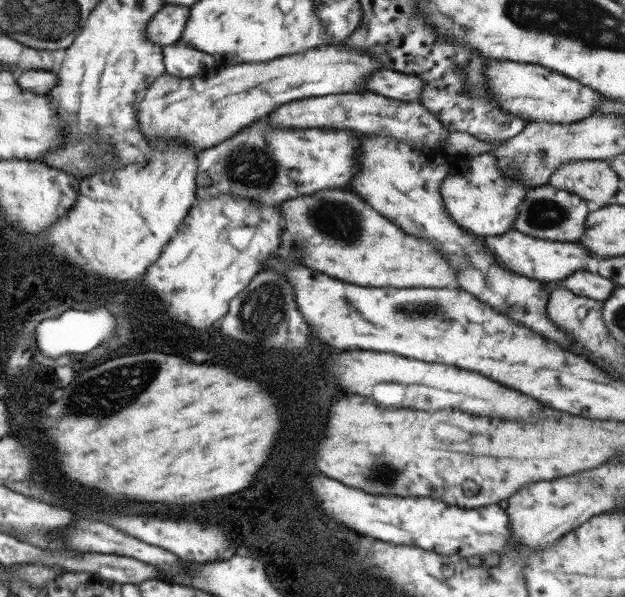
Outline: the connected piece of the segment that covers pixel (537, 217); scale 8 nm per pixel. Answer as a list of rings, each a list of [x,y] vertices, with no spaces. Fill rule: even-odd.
[[[548,183],[530,189],[527,188],[523,200],[517,207],[517,216],[513,219],[512,228],[523,234],[541,239],[545,238],[545,240],[573,242],[582,235],[583,223],[585,222],[585,216],[587,216],[587,206],[591,206],[591,204],[587,204],[586,200],[579,198],[576,194],[566,190],[557,190]]]

